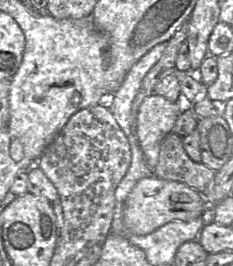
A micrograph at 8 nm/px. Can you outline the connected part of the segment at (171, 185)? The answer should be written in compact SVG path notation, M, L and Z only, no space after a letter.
M150 176L142 178L128 195L123 219L125 226L136 235L147 235L173 221L190 221L202 217L206 211L205 198L185 183Z

